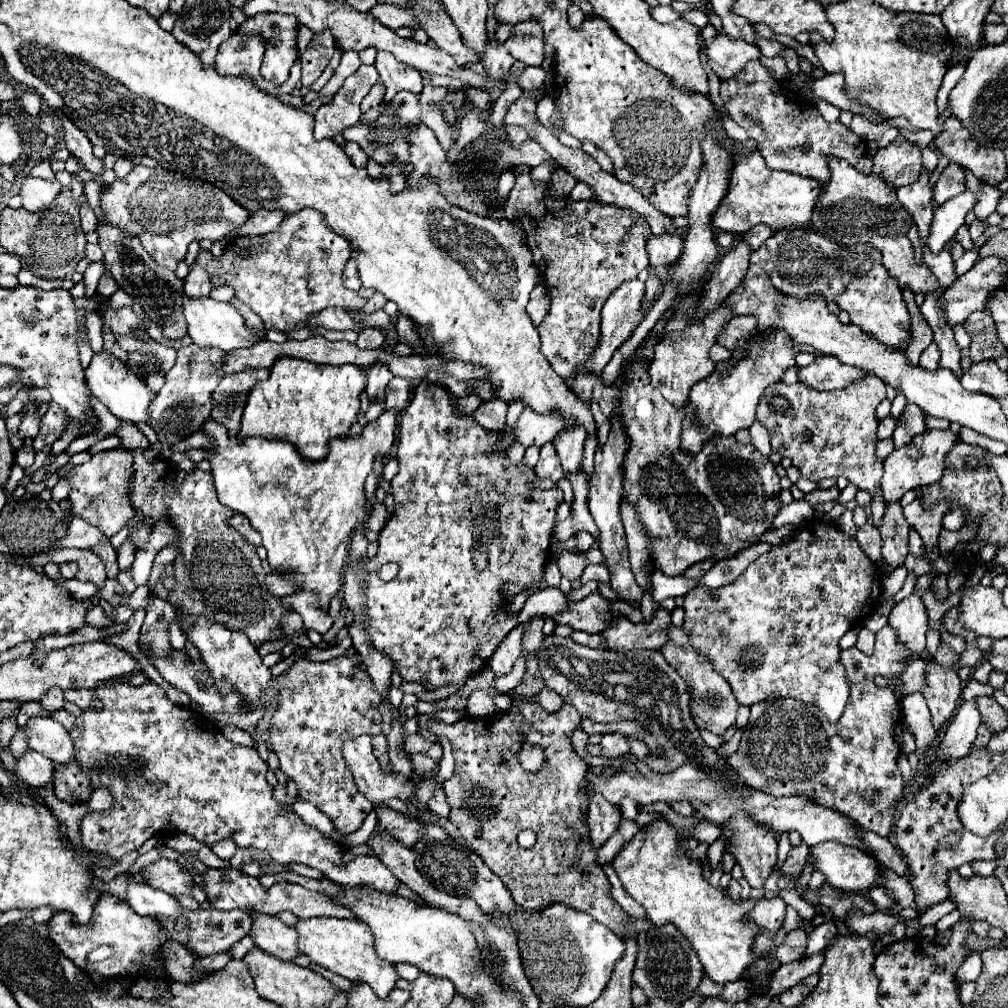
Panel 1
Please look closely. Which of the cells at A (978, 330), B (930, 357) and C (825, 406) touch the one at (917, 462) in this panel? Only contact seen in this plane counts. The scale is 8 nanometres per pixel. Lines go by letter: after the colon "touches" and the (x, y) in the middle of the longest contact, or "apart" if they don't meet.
A: apart
B: apart
C: touches (881, 474)

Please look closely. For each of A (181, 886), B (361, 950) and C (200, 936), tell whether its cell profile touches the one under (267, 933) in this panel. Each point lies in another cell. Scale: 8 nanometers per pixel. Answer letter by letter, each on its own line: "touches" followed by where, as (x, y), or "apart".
A: apart
B: touches (298, 940)
C: touches (252, 921)

